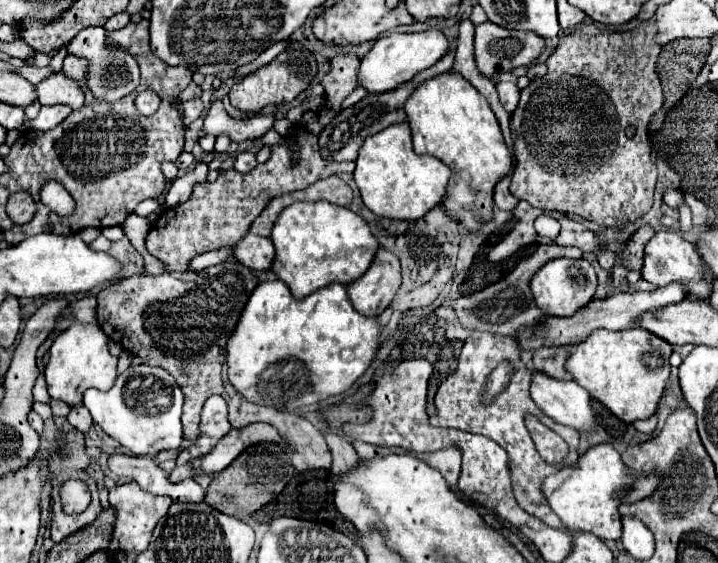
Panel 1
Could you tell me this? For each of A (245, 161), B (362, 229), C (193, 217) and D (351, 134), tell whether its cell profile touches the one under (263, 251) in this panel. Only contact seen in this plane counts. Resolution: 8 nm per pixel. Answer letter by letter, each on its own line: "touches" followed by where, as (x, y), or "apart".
A: apart
B: touches (274, 251)
C: touches (240, 237)
D: apart

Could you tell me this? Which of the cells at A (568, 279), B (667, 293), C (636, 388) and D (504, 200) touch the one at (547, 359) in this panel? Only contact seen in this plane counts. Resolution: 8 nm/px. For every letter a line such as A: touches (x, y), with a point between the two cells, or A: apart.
A: apart
B: touches (548, 346)
C: touches (565, 367)
D: apart

